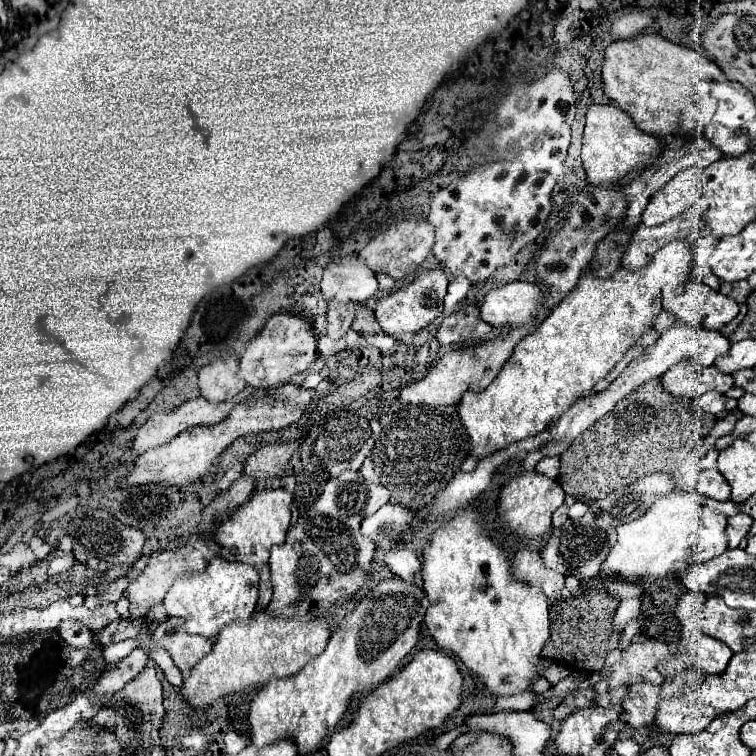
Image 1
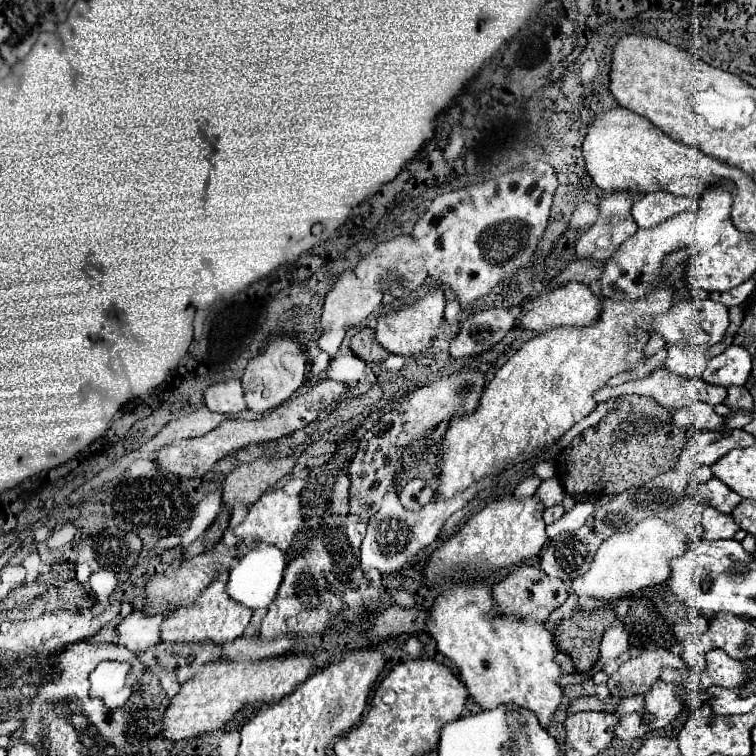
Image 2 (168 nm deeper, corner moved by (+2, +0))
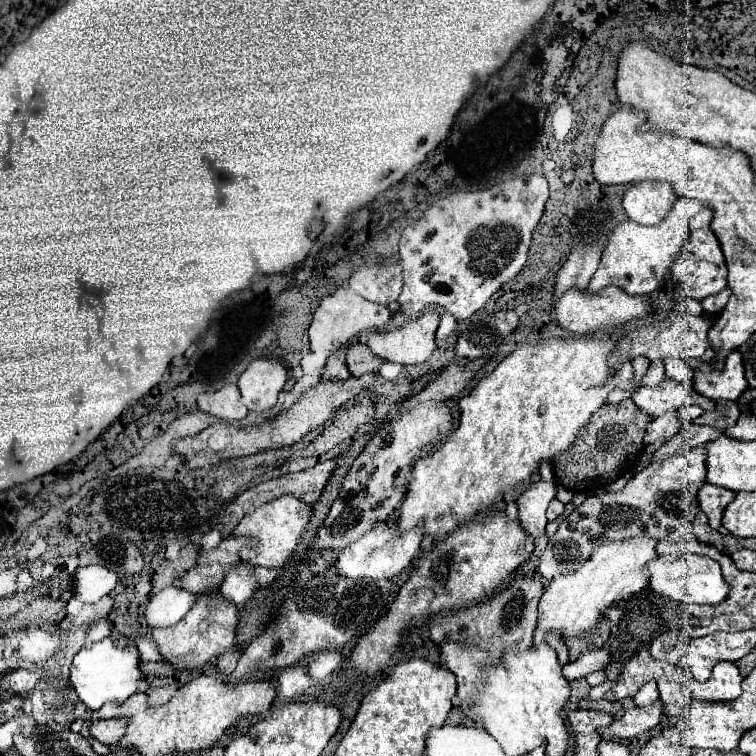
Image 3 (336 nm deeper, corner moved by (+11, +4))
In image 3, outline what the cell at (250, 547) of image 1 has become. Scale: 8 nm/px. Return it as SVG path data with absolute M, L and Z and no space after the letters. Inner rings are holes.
M282 495L278 499L272 499L270 503L264 503L260 507L256 507L252 513L248 513L238 523L238 527L234 529L234 535L248 535L248 537L258 539L258 547L256 547L258 565L282 567L292 557L298 543L302 541L302 535L306 531L310 515L312 515L310 505L302 503L294 495Z

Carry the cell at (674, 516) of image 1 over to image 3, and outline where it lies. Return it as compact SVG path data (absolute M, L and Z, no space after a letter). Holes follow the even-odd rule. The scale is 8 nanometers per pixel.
M652 539L606 543L598 547L596 553L578 571L555 576L544 589L544 595L538 603L538 625L534 631L534 643L542 645L546 641L546 635L554 631L564 641L582 640L588 645L588 650L601 647L610 635L610 626L604 617L606 609L612 603L618 603L648 585L649 575L644 573L644 565L656 557L654 547L656 541ZM632 549L636 549L636 553L632 553Z

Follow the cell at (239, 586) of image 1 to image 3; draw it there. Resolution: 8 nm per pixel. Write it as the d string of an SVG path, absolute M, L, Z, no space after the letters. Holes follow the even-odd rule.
M216 593L200 595L194 607L186 613L182 621L168 629L154 629L152 639L168 663L178 671L194 671L208 665L212 659L220 657L234 645L234 631L238 623L238 611L230 603L222 603Z

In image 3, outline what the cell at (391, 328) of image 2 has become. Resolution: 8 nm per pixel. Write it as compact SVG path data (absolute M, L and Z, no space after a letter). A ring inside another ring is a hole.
M426 309L418 319L412 319L398 329L388 329L386 333L370 333L368 347L384 361L400 365L424 363L436 351L434 333L438 323L440 313L436 309Z

